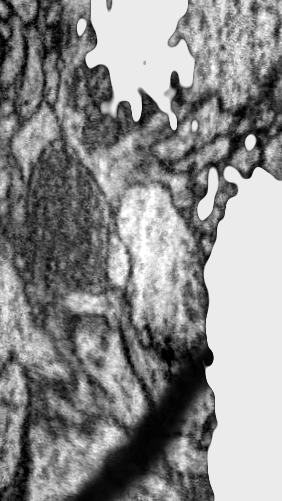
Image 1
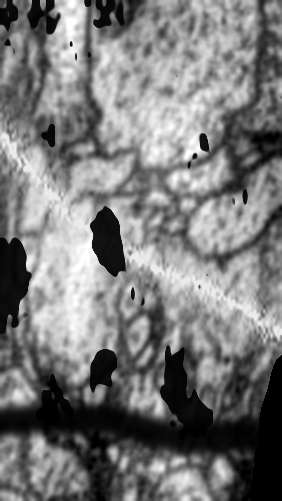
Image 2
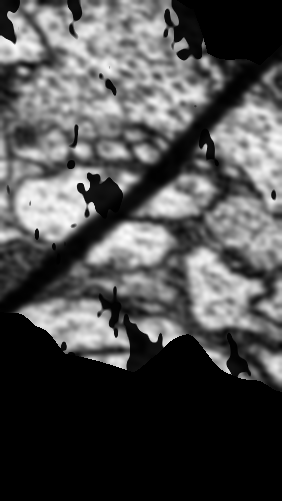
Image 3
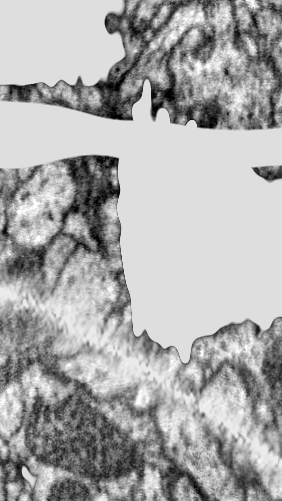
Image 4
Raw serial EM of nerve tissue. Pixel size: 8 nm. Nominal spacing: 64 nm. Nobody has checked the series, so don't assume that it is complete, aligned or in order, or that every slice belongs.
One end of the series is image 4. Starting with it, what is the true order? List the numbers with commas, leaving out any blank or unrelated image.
4, 3, 1, 2

